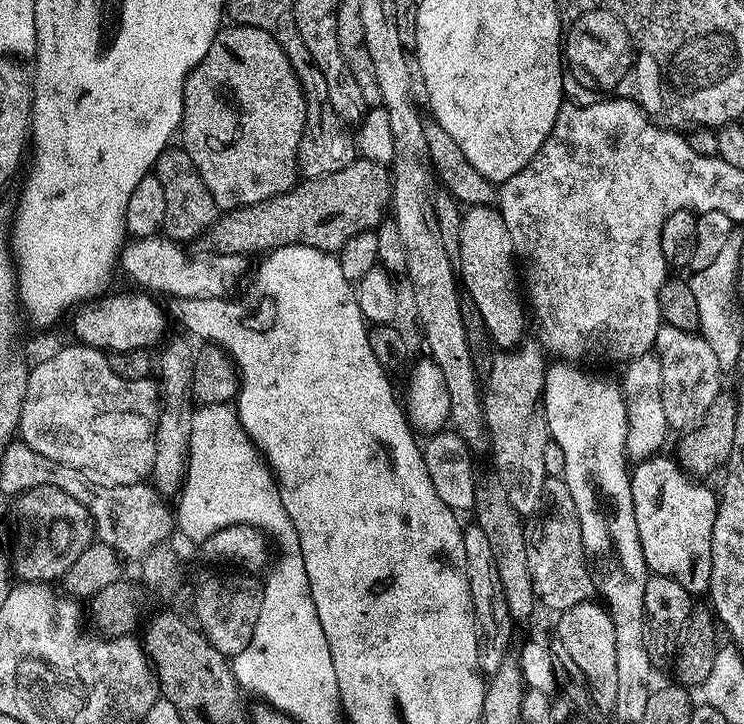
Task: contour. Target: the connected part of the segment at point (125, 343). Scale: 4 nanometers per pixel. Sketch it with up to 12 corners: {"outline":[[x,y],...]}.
{"outline":[[128,294],[79,305],[72,332],[105,354],[151,349],[166,312]]}

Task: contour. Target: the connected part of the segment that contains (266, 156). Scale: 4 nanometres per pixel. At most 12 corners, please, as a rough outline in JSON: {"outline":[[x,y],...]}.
{"outline":[[248,24],[186,78],[178,133],[220,210],[296,187],[303,83]]}

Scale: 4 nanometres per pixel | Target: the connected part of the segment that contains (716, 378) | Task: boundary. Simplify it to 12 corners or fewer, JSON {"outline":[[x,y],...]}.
{"outline":[[661,323],[662,405],[669,429],[691,432],[722,391],[700,334]]}

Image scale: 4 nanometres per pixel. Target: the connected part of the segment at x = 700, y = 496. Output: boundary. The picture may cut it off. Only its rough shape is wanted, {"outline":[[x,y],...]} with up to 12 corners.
{"outline":[[665,454],[631,469],[649,573],[707,593],[718,496]]}

